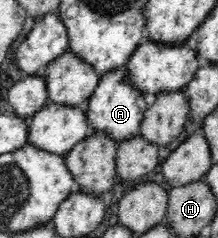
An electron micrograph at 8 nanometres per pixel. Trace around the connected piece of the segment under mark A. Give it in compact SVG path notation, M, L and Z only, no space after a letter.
M126 67L112 70L100 76L99 85L88 100L85 110L87 123L93 128L93 132L99 135L107 135L119 144L133 138L140 132L140 126L144 119L144 112L148 109L150 102L143 93L135 91L129 85Z

